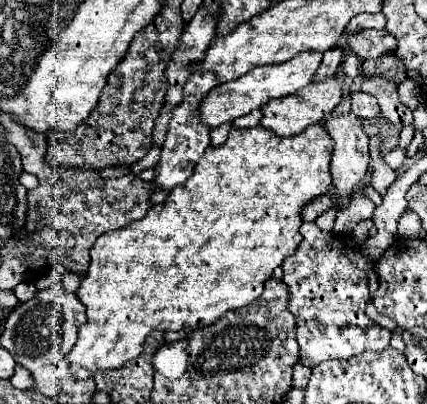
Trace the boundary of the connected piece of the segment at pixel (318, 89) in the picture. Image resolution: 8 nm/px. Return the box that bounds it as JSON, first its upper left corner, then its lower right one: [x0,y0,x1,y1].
[261,78,343,136]

